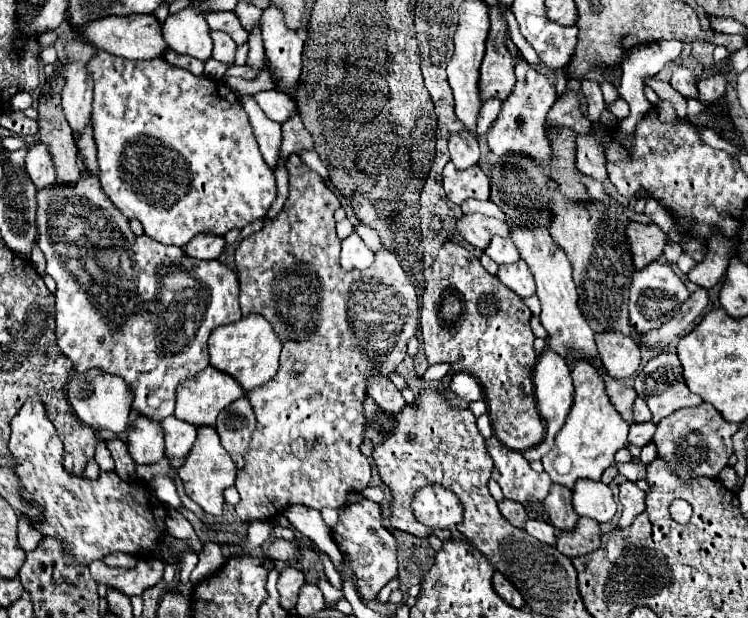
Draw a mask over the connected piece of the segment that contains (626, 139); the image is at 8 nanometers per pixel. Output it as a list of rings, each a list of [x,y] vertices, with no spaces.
[[[662,40],[656,43],[648,43],[648,45],[636,45],[630,51],[626,51],[624,59],[622,59],[622,81],[618,87],[618,93],[622,99],[626,99],[630,103],[630,115],[626,119],[622,119],[616,132],[613,135],[613,140],[619,144],[629,147],[633,140],[633,132],[636,124],[644,117],[644,115],[652,107],[651,103],[644,95],[644,87],[646,87],[646,79],[654,77],[660,73],[662,65],[674,61],[680,56],[684,43],[679,40]]]

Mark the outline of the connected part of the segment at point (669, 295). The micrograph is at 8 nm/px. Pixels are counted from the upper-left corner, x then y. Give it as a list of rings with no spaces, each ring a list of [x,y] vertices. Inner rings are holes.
[[[652,261],[650,265],[646,265],[644,269],[636,271],[630,283],[630,323],[638,333],[648,333],[652,329],[660,329],[668,319],[676,317],[676,313],[680,311],[682,303],[690,297],[686,285],[682,283],[682,279],[672,271],[670,265],[660,263],[660,261]]]

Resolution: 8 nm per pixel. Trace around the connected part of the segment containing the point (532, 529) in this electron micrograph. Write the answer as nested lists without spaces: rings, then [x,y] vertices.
[[[528,519],[524,529],[526,529],[526,533],[540,539],[542,543],[554,545],[554,539],[556,539],[556,527],[554,525],[550,525],[546,521],[538,521],[538,519]]]

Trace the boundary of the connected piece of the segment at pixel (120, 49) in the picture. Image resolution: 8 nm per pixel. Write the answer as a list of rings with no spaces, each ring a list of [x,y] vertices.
[[[110,15],[98,21],[88,21],[88,25],[80,29],[80,35],[84,41],[88,41],[90,45],[96,45],[102,51],[108,51],[108,53],[114,53],[126,59],[152,59],[152,57],[160,57],[162,51],[166,49],[160,29],[162,25],[158,23],[154,15],[134,15],[134,17],[132,15],[126,15],[126,17]]]

